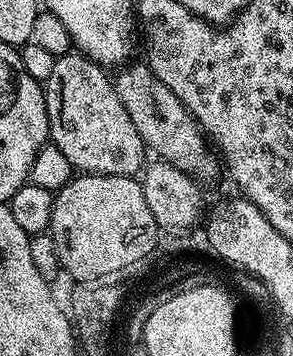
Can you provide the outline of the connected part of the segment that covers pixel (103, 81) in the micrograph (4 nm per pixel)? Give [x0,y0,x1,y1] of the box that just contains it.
[43,51,147,177]

